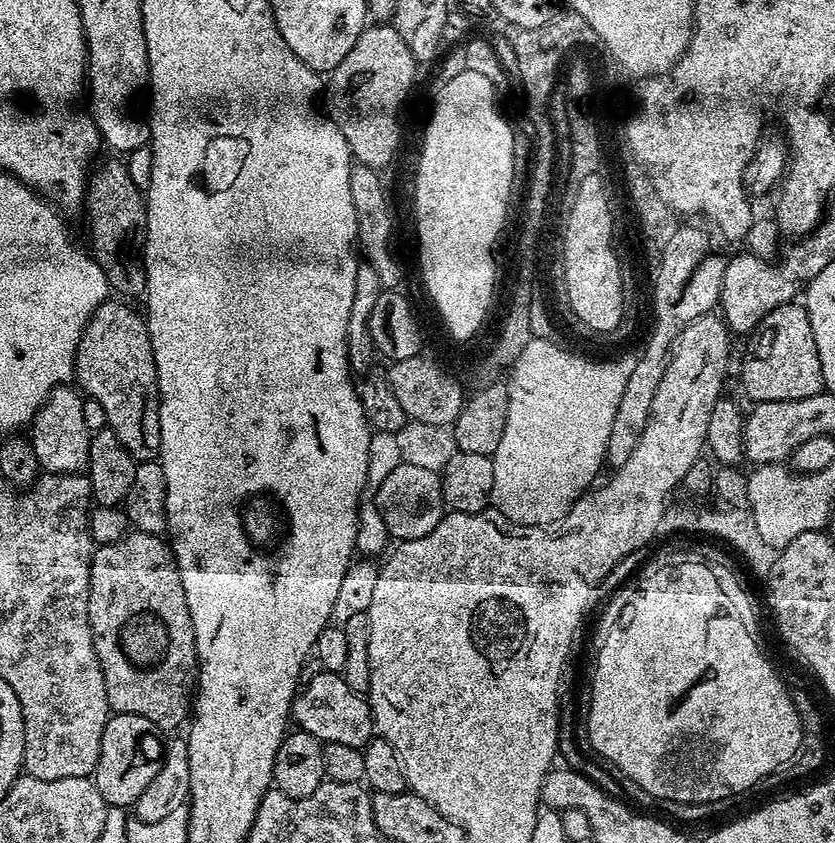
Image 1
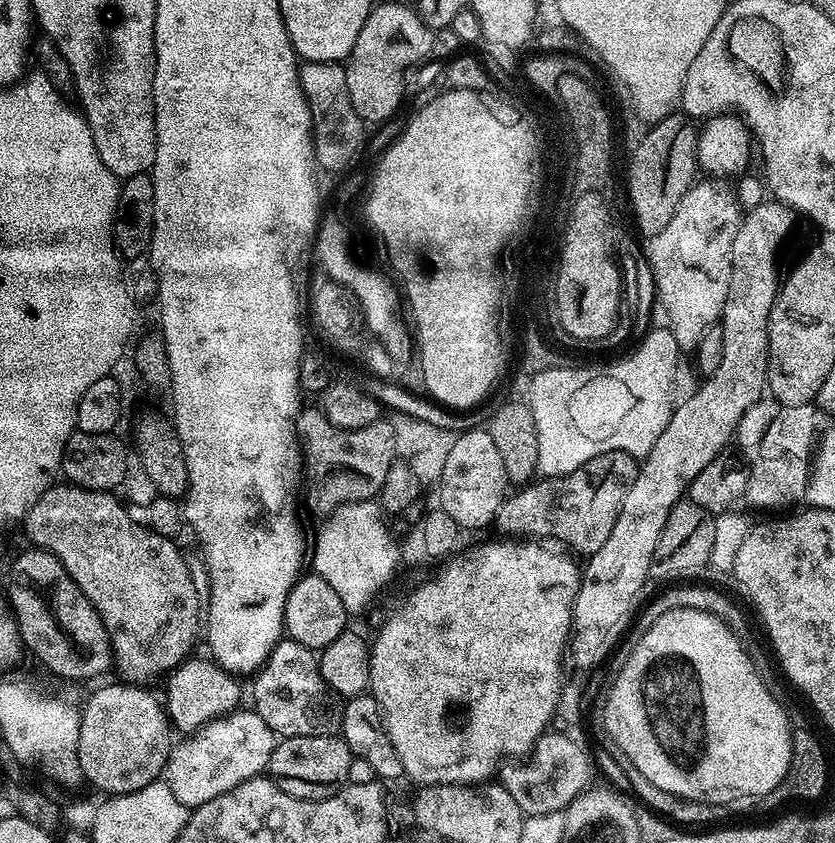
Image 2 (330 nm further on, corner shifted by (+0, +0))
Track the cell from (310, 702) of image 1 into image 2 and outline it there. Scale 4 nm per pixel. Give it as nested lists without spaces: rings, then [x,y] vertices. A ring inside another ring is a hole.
[[[284,638],[274,646],[263,668],[255,673],[251,707],[277,737],[334,736],[342,726],[342,704],[320,673],[313,649]]]

